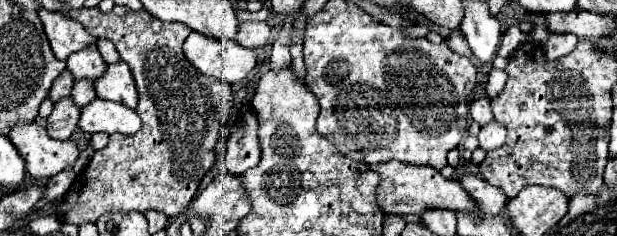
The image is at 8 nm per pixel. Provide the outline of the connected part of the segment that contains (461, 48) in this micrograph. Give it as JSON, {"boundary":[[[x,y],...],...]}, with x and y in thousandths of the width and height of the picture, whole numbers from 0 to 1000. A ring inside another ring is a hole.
{"boundary":[[[744,119],[734,127],[718,178],[721,178],[734,220],[741,220],[741,229],[747,229],[747,237],[757,237],[757,246],[767,246],[767,220],[763,220],[763,203],[757,203],[757,169],[750,169],[750,136],[744,136]]]}

